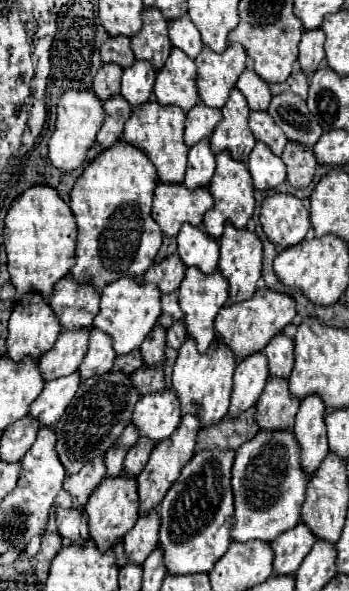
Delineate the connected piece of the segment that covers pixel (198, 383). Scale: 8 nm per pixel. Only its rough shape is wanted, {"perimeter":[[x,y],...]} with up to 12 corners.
{"perimeter":[[216,337],[178,351],[172,389],[200,427],[228,413],[236,359]]}

